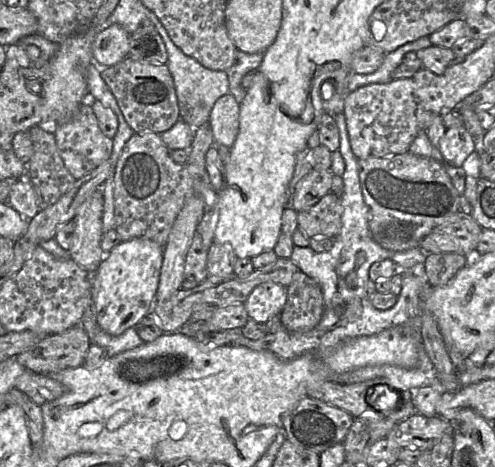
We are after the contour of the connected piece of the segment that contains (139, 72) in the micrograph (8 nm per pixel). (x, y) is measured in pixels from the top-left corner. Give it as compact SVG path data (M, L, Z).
M126 57L115 65L101 68L100 76L135 133L160 135L180 119L174 81L167 64L150 64Z

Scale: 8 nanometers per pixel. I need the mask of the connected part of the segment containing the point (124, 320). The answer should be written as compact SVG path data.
M145 238L121 242L106 254L92 277L92 298L101 330L109 335L121 335L152 310L162 261L163 247Z

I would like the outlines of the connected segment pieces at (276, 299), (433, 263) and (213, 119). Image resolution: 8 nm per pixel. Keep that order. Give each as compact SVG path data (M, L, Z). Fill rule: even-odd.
M266 282L256 286L244 303L250 319L258 323L266 323L275 315L280 315L287 298L287 288L281 284Z
M454 252L428 254L424 264L429 285L446 285L470 261L471 257Z
M230 93L215 102L209 117L214 142L233 146L239 132L239 113L239 103Z

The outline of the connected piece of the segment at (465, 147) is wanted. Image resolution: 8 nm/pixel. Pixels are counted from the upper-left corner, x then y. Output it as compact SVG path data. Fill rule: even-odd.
M465 126L447 128L440 139L439 150L448 163L462 167L469 155L477 151L477 140Z

